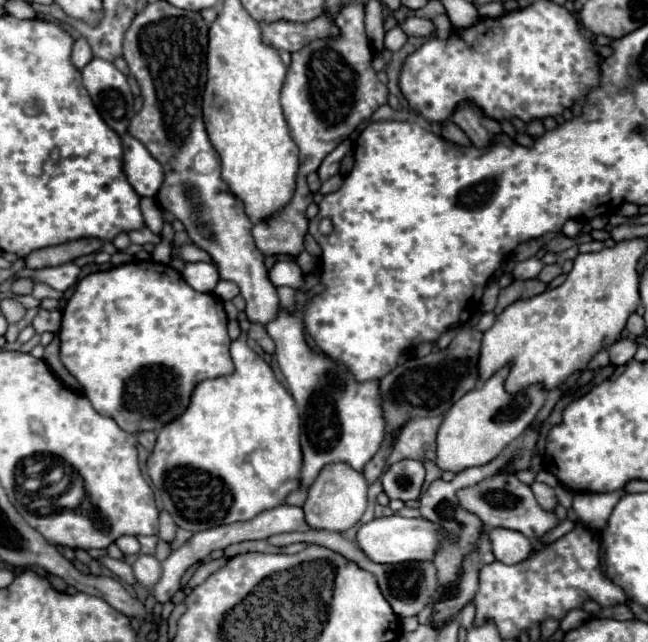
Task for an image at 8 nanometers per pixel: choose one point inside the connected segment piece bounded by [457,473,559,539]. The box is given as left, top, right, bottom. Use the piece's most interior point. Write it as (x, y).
(502, 500)

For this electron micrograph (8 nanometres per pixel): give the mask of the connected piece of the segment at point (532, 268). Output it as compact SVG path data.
M531 257L531 259L517 263L513 267L511 275L513 275L513 279L535 279L541 269L543 269L543 261L539 257Z

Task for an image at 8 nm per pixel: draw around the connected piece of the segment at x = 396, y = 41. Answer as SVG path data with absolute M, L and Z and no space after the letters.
M395 27L395 29L391 29L391 31L385 33L383 49L387 49L387 51L397 51L397 49L403 47L405 39L407 39L407 37L405 37L405 33L401 31L401 27Z

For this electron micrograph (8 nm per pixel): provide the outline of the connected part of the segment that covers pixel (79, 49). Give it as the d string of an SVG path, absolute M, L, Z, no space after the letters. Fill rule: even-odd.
M77 39L75 41L75 47L73 47L73 65L77 67L77 69L83 69L91 59L93 59L93 55L91 55L91 45L87 43L87 39Z

